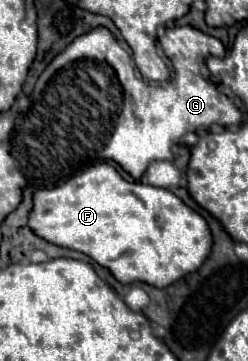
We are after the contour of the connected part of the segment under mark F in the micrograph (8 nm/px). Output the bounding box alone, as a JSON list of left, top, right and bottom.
[27,162,211,288]

